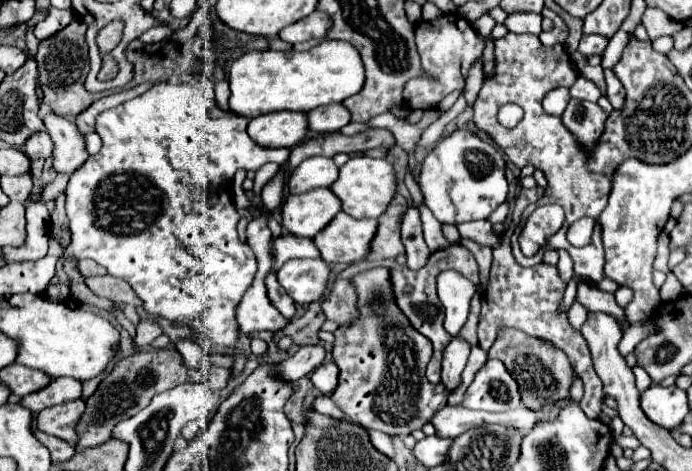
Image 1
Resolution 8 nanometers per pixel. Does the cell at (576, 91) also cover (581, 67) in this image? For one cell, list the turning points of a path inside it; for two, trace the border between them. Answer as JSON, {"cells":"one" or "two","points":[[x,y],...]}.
{"cells":"two","points":[[576,75],[595,83],[596,87],[602,92],[602,96]]}

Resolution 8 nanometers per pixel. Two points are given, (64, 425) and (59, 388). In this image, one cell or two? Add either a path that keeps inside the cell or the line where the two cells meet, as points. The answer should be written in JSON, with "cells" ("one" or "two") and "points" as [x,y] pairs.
{"cells":"two","points":[[34,417],[42,409],[81,398]]}

